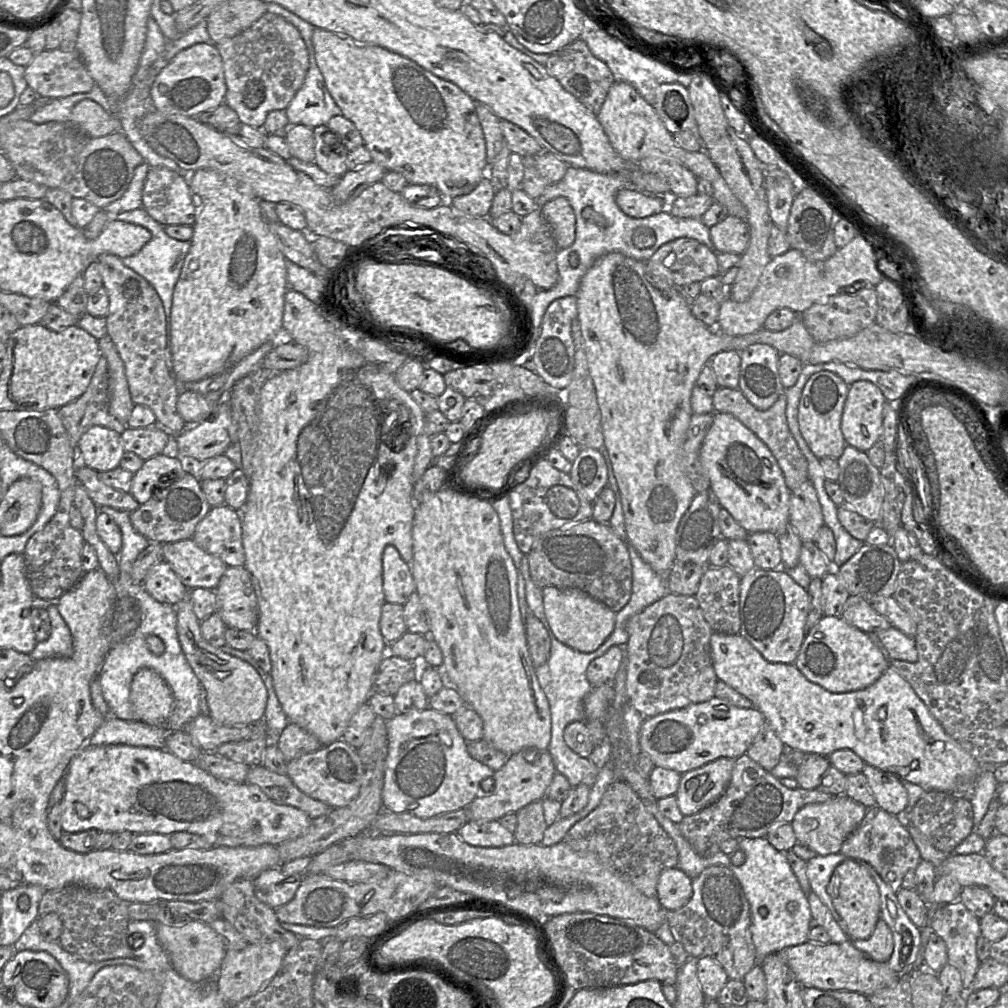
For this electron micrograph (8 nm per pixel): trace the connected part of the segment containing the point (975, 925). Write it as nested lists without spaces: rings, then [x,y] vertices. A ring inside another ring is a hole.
[[[960,899],[935,907],[930,912],[929,927],[937,933],[947,946],[948,963],[953,965],[961,974],[963,987],[968,992],[975,977],[975,974],[980,967],[980,960],[977,956],[977,939],[980,933],[980,919],[977,918]]]

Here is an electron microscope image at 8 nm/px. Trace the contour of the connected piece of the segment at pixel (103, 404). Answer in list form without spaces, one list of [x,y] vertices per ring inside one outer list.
[[[102,355],[86,391],[76,400],[58,409],[59,416],[74,446],[92,426],[103,426],[118,434],[126,425],[109,412],[108,365]]]

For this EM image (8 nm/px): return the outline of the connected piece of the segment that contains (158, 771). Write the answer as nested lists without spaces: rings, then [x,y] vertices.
[[[86,744],[70,761],[64,778],[65,793],[61,801],[63,833],[96,830],[99,833],[129,831],[132,834],[171,835],[189,832],[202,836],[213,847],[278,846],[303,835],[312,820],[300,809],[273,802],[254,784],[217,779],[194,763],[183,761],[165,749]]]

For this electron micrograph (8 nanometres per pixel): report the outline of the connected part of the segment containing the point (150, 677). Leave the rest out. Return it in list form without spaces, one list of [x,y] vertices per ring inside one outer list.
[[[141,668],[130,686],[130,701],[137,720],[150,726],[166,726],[174,697],[166,681],[154,670]]]

